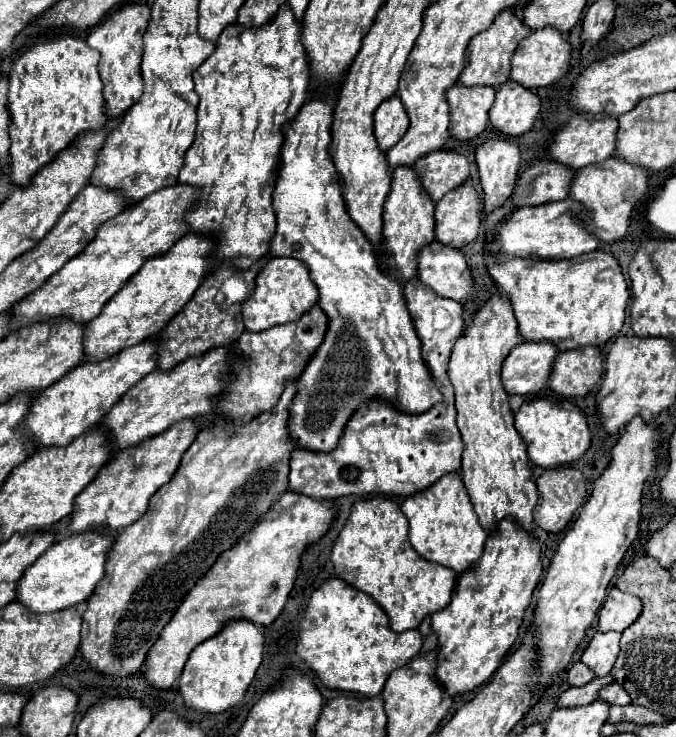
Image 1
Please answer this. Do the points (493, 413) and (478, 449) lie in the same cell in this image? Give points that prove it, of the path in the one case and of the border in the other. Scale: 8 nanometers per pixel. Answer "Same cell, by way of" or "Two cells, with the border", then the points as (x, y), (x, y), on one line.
Same cell, by way of (477, 446)

